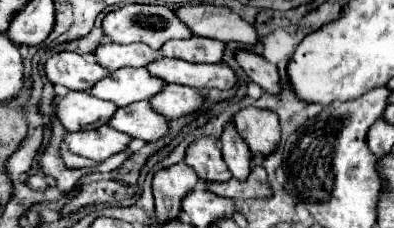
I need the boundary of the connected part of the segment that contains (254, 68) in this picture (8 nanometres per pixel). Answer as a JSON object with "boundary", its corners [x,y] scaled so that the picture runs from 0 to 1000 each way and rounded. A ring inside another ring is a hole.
{"boundary":[[[602,219],[596,263],[617,298],[617,316],[642,360],[652,360],[668,395],[678,395],[688,412],[708,404],[708,325],[703,325],[698,281],[688,281],[683,263],[673,263],[668,246],[657,246],[637,219]]]}

